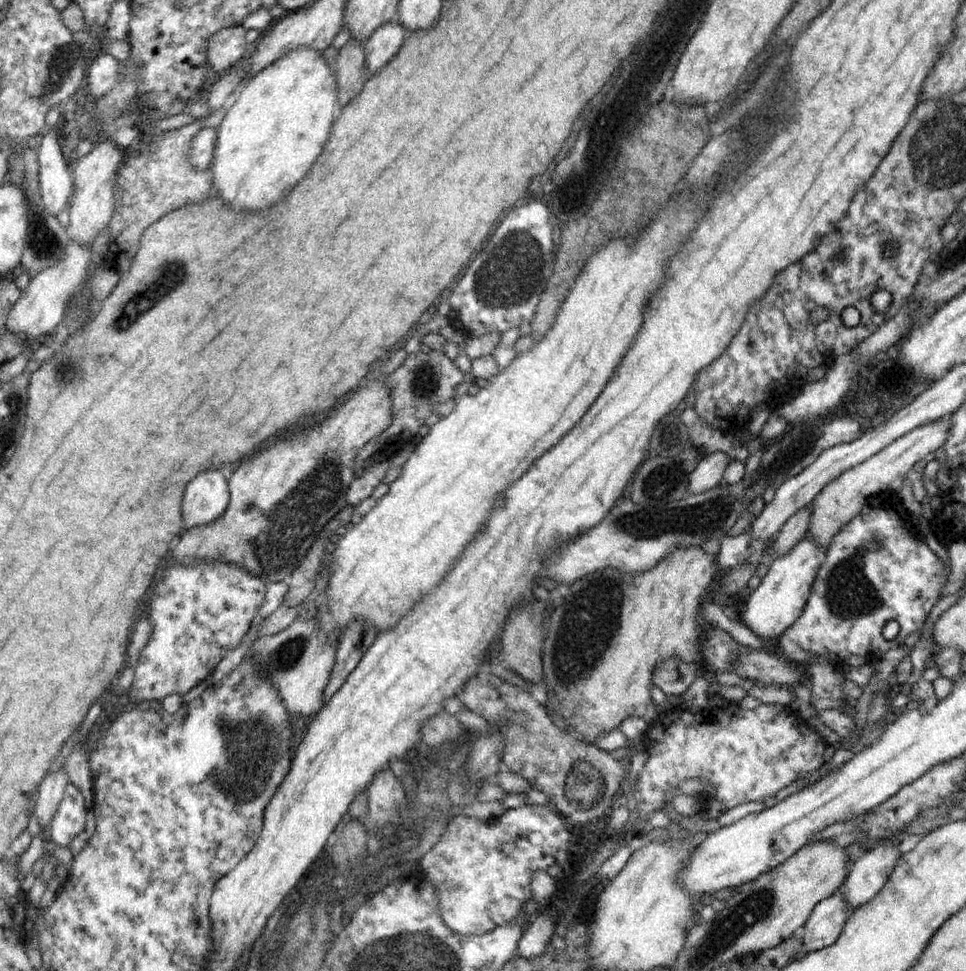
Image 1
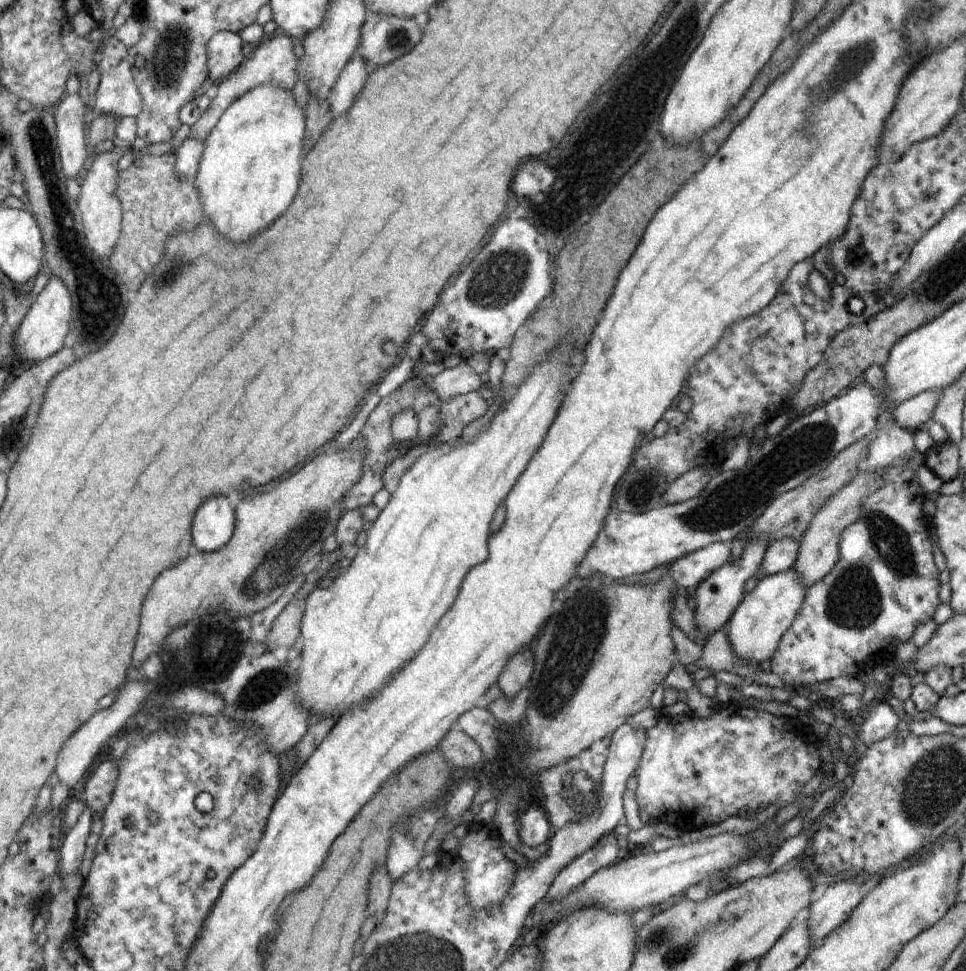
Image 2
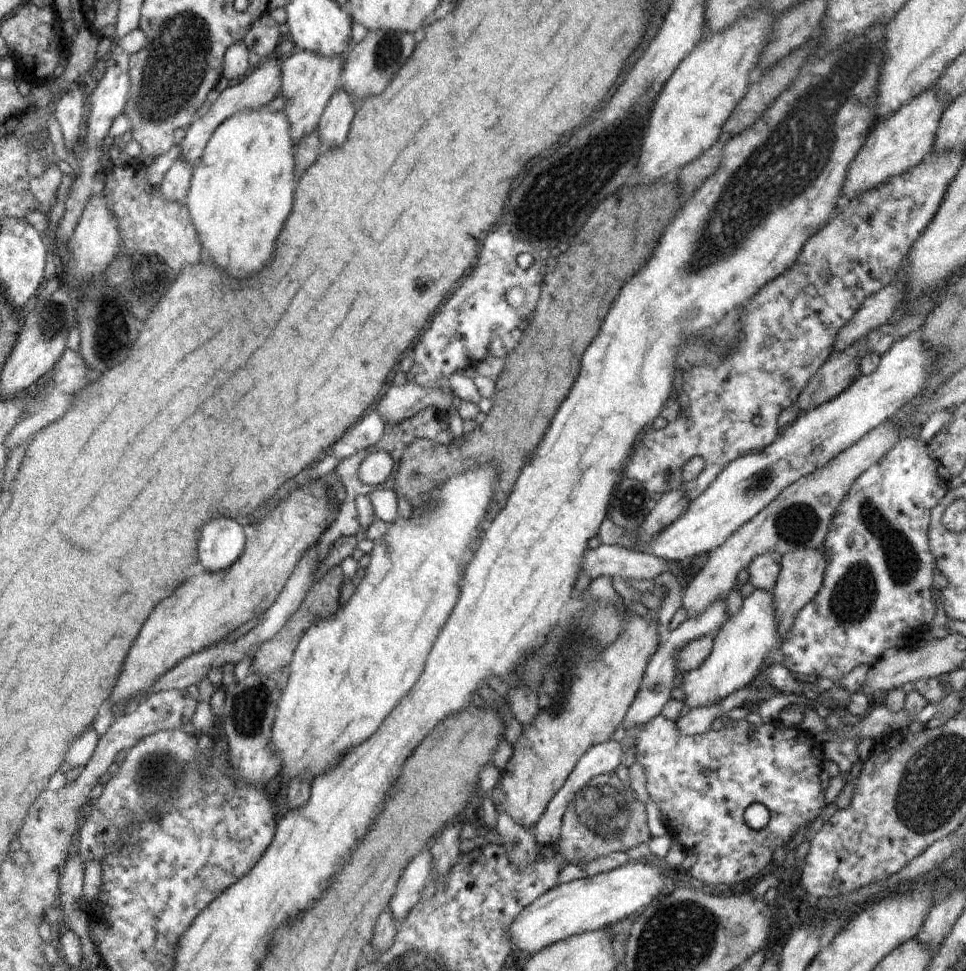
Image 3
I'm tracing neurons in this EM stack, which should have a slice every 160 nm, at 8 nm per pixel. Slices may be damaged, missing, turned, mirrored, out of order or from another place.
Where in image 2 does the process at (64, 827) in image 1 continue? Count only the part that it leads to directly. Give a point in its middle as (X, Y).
(74, 844)

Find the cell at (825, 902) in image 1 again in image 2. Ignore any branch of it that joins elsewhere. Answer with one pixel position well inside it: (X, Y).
(795, 946)

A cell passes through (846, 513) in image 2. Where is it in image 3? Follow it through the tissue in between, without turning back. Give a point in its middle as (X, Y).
(802, 574)

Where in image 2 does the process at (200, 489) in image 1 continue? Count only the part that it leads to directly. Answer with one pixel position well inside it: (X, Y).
(216, 526)

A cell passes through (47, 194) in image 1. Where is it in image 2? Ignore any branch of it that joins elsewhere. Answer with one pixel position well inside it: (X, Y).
(71, 116)

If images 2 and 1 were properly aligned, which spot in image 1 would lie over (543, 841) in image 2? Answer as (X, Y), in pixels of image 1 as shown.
(552, 849)

